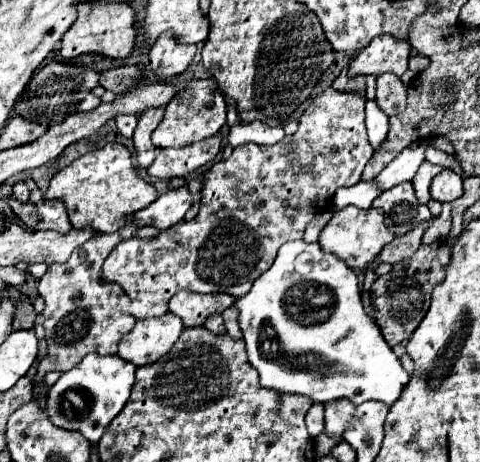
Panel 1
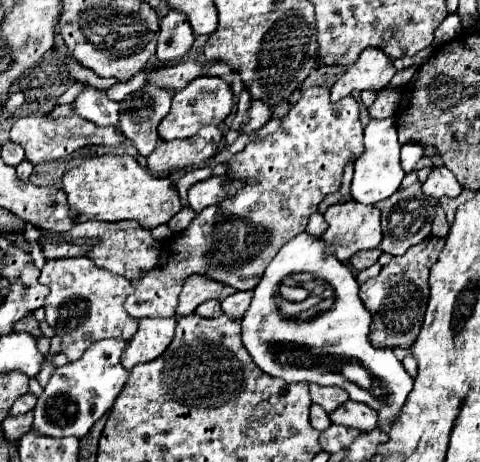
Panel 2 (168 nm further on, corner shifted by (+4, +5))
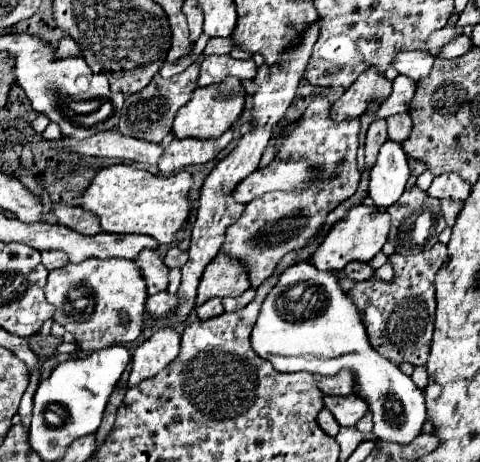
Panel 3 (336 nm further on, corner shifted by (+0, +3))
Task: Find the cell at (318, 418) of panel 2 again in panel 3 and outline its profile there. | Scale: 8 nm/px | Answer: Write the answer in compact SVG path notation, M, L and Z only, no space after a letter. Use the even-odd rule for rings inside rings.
M321 410L319 412L319 416L317 416L317 422L319 422L319 426L323 428L323 432L327 432L329 436L337 436L337 432L339 432L339 424L337 424L337 420L333 418L333 414L329 412L329 410Z

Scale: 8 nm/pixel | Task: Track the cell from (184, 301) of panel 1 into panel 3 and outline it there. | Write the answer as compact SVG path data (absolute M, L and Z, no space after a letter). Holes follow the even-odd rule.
M217 254L215 260L203 272L197 294L197 306L213 296L241 296L247 288L251 288L251 282L245 264L237 258L231 258L229 254Z

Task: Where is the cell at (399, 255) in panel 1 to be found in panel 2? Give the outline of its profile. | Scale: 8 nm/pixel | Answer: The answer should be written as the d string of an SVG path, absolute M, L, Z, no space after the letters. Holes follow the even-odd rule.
M375 248L375 250L369 250L369 252L357 252L357 256L353 256L351 260L349 260L349 264L351 266L355 266L355 270L359 272L359 270L365 270L365 268L369 268L371 264L375 264L377 262L377 258L381 256L381 248Z

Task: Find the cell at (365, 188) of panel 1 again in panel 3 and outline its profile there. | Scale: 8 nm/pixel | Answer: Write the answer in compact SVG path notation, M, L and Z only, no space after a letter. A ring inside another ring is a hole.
M387 140L381 146L377 164L371 170L369 198L373 198L377 206L395 204L405 190L407 178L409 178L409 166L401 144Z

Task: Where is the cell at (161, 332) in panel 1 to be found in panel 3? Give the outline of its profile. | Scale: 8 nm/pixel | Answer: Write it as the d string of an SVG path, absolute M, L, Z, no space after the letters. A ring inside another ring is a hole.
M159 328L149 340L137 346L133 354L133 370L129 376L129 388L143 380L153 378L165 366L169 366L179 354L179 332L175 328Z

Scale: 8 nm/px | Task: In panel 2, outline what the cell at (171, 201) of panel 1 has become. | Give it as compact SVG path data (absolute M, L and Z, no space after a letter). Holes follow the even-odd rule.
M211 176L203 182L197 182L193 184L189 190L187 190L187 198L189 198L189 206L195 210L195 212L201 212L205 206L211 206L215 202L219 202L221 198L225 196L231 196L241 184L235 184L229 188L229 192L223 188L223 180L225 178L217 178L217 176Z

